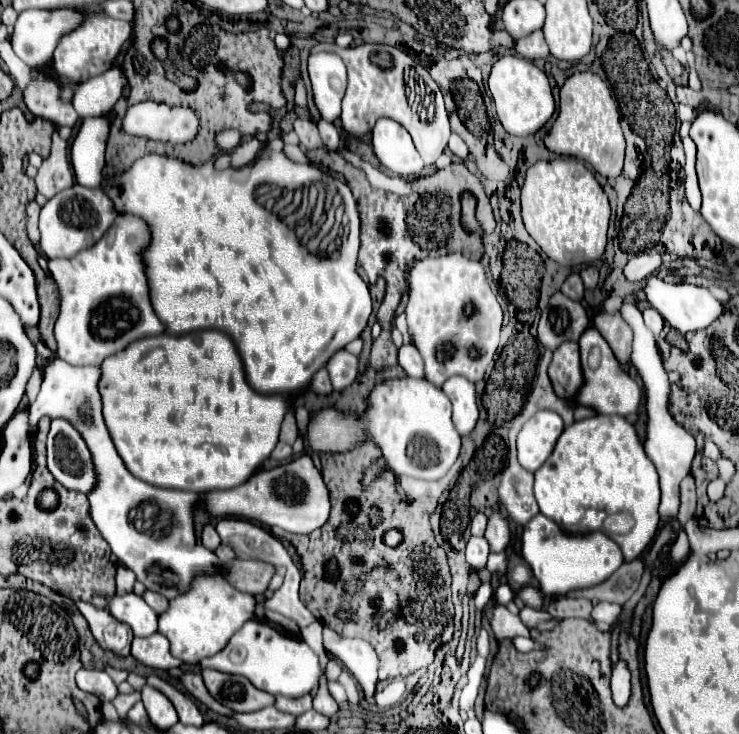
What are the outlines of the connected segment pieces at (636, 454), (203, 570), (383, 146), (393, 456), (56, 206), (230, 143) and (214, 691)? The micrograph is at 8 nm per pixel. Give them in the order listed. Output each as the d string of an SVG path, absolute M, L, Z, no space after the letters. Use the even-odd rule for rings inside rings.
M595 415L589 419L575 421L565 427L553 453L543 463L539 471L535 471L535 499L545 517L553 519L567 533L593 533L603 529L603 521L611 513L629 511L635 519L635 525L627 535L611 535L611 539L621 547L625 561L637 559L643 549L653 539L659 525L659 477L651 463L651 459L643 451L643 443L637 437L635 427L621 415Z
M53 359L43 369L41 391L29 407L29 429L35 431L43 415L51 419L67 419L81 431L91 455L93 469L97 471L97 487L87 495L89 511L101 537L111 545L111 551L121 563L125 563L147 589L175 599L189 591L191 581L197 575L217 575L221 571L219 557L207 547L197 547L193 509L199 501L197 493L161 489L133 477L119 457L111 435L101 415L99 393L101 367L75 367L63 359ZM151 567L159 567L159 573L149 573Z
M377 119L371 129L371 147L381 165L393 175L413 179L423 169L423 161L411 141L411 135L393 119Z
M407 375L377 383L367 397L367 409L363 413L343 413L335 407L315 411L301 439L305 451L317 457L347 453L371 441L381 449L389 471L397 477L407 475L427 481L441 479L455 463L461 449L461 437L451 421L451 403L447 395L427 379L413 379Z
M73 185L55 197L51 197L39 215L39 231L41 241L39 247L45 257L75 257L79 251L93 247L103 233L113 225L117 211L113 209L111 199L101 189L87 189L81 185Z
M231 129L231 131L223 131L217 135L217 145L221 147L221 151L233 151L241 141L241 133Z
M203 669L203 681L209 693L225 707L237 713L259 711L273 705L273 695L261 691L241 675L229 675L215 669Z

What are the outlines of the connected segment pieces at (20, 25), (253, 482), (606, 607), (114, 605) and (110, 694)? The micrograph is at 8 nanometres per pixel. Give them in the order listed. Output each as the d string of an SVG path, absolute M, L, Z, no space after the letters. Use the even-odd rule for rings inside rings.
M29 9L19 13L11 45L15 55L29 67L39 69L51 63L53 51L61 39L75 27L75 17L69 9L37 11Z
M301 455L299 459L279 465L269 471L255 473L247 483L227 489L227 491L211 491L201 495L207 503L209 513L223 517L223 515L237 515L249 521L263 523L267 527L281 527L291 533L311 533L319 529L329 515L329 491L309 455Z
M597 603L593 607L593 613L591 613L591 619L595 621L601 621L605 625L615 625L617 623L617 617L621 613L621 605L615 605L615 603Z
M135 593L113 595L109 611L117 621L127 623L135 637L147 637L157 631L157 613Z
M81 669L77 673L77 685L83 691L97 695L101 701L113 701L117 697L117 685L105 671L89 671Z

